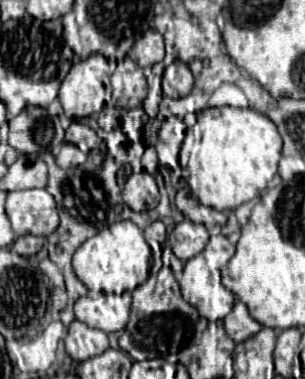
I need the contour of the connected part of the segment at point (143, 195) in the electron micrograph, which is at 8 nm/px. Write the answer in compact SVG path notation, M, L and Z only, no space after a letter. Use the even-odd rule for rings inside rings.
M148 172L132 174L126 180L126 186L122 190L122 200L134 210L134 212L146 212L156 208L160 200L160 192L156 186L156 180Z

